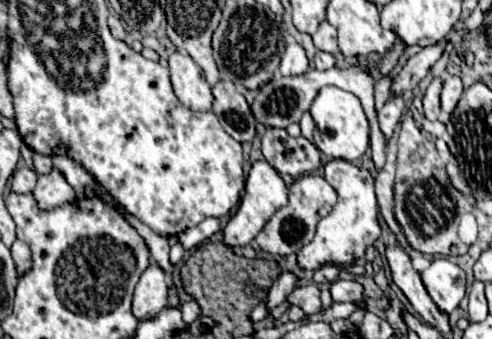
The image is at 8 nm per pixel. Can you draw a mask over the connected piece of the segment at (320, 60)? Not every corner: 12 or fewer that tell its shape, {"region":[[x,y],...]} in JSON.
{"region":[[317,51],[315,67],[331,69],[335,57],[331,53]]}

